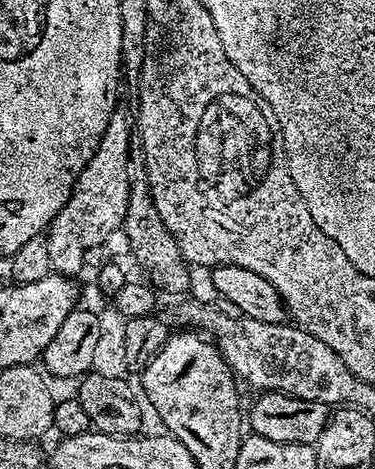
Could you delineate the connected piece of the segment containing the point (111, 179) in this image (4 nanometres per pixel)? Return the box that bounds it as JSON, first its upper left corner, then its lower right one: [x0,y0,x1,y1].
[46,106,134,277]

